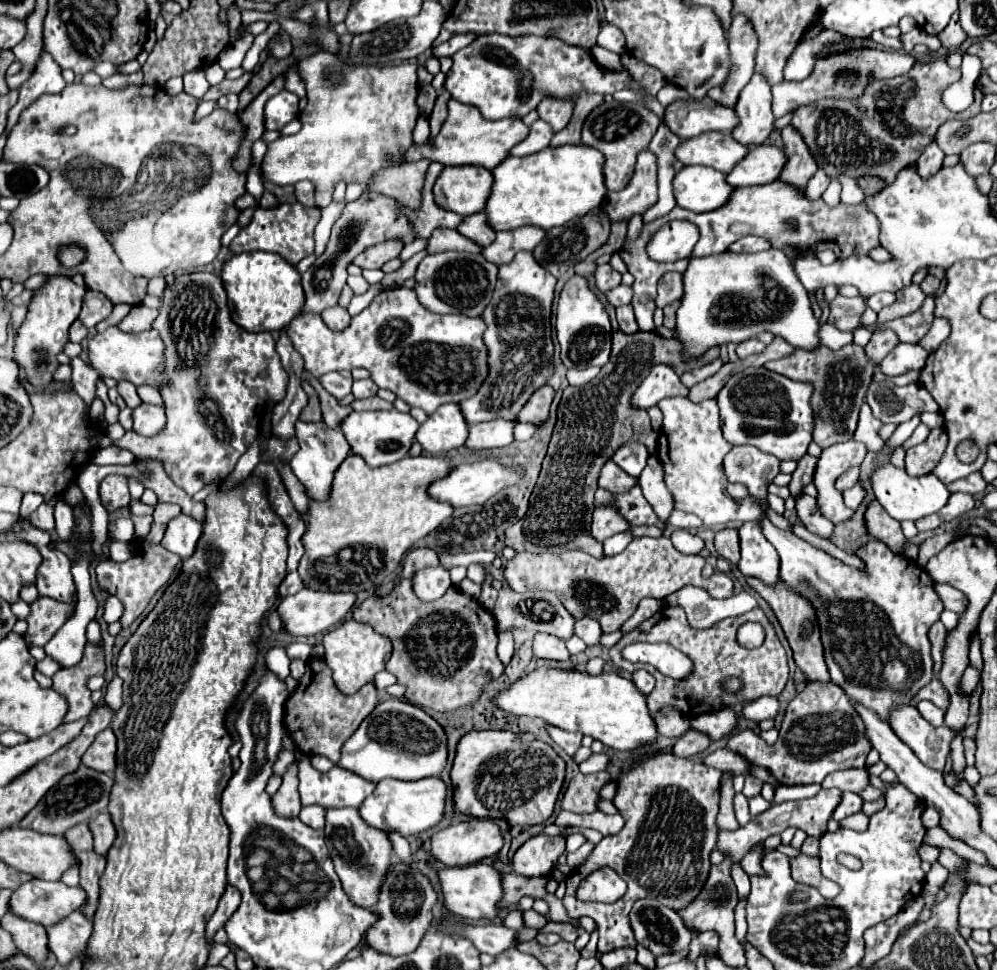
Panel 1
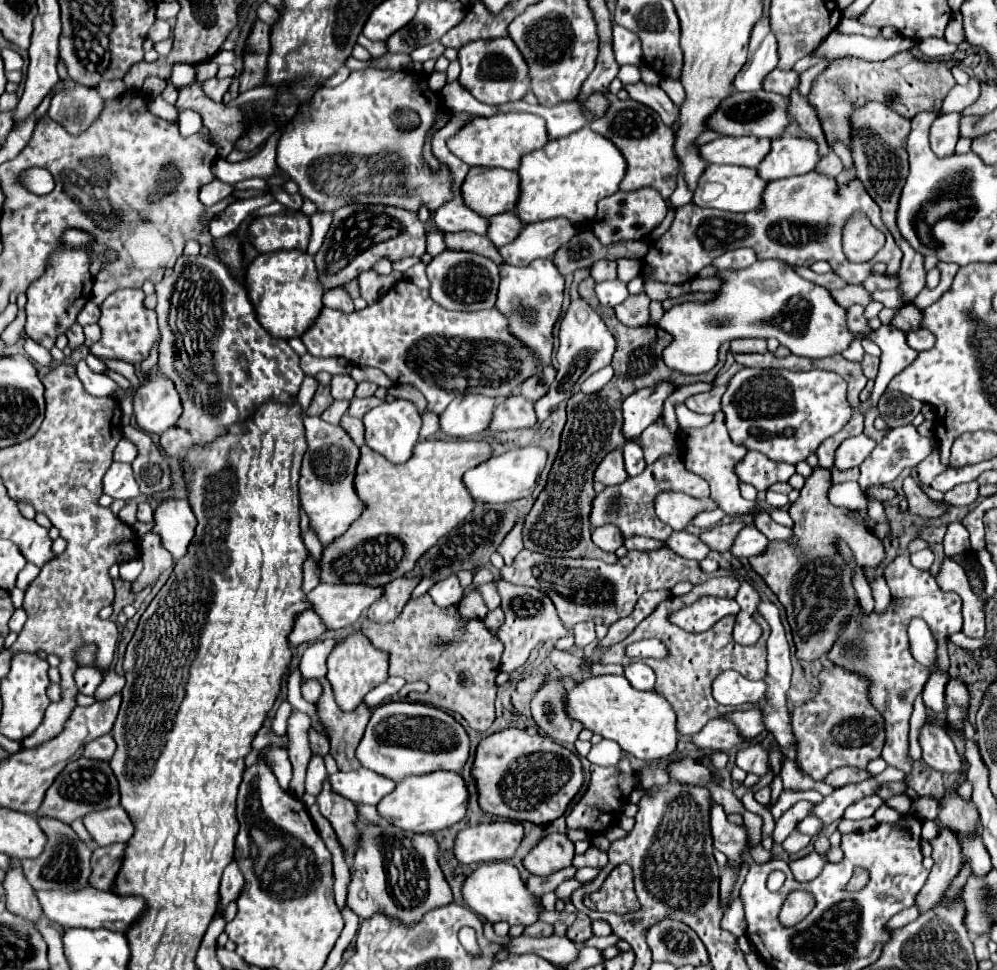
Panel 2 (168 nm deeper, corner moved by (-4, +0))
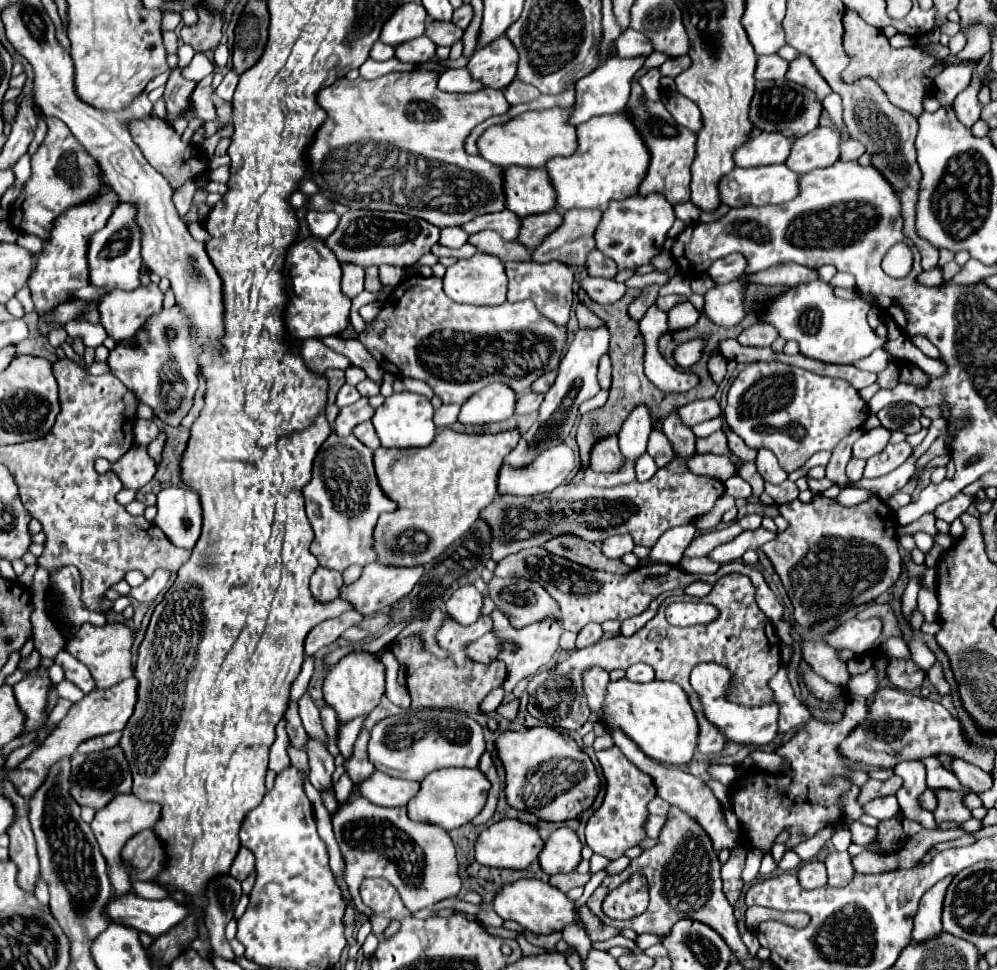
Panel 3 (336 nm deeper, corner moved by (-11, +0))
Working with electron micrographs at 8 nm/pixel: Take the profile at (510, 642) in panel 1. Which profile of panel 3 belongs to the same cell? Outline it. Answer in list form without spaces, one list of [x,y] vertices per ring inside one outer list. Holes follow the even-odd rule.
[[[496,687],[496,689],[492,689],[492,691],[484,697],[484,701],[480,703],[480,707],[482,707],[484,711],[494,711],[494,709],[502,703],[502,699],[504,699],[504,689],[502,689],[502,687]]]

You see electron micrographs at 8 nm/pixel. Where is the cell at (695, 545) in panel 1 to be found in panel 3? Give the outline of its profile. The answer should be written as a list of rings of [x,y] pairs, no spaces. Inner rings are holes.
[[[688,523],[684,527],[676,527],[676,529],[668,529],[668,533],[664,533],[656,545],[652,547],[652,553],[648,559],[640,561],[640,563],[648,563],[648,561],[662,561],[668,565],[678,565],[680,559],[684,557],[684,551],[688,549],[688,545],[694,539],[694,525]]]

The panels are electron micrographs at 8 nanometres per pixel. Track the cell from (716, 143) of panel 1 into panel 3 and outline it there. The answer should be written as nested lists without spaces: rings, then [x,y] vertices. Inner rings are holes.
[[[760,133],[748,139],[734,151],[734,163],[738,167],[756,167],[784,163],[790,153],[792,141],[780,133]]]

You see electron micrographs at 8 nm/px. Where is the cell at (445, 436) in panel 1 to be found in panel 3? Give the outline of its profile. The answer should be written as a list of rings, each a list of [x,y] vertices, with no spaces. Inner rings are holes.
[[[488,385],[462,403],[458,421],[464,425],[484,425],[512,417],[516,395],[506,385]]]

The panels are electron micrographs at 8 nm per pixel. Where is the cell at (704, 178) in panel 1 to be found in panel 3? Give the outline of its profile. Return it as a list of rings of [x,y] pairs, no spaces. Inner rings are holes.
[[[764,165],[764,167],[752,167],[752,169],[734,167],[718,183],[720,203],[726,203],[728,207],[746,207],[750,203],[756,207],[788,203],[788,201],[792,201],[792,197],[796,197],[798,179],[800,179],[800,175],[788,171],[786,165]]]

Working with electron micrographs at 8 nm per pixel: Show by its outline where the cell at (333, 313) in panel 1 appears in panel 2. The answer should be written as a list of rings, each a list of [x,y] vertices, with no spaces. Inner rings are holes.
[[[341,287],[341,289],[327,289],[325,295],[323,295],[323,303],[325,303],[325,307],[341,309],[345,313],[353,311],[353,299],[349,297],[345,287]]]

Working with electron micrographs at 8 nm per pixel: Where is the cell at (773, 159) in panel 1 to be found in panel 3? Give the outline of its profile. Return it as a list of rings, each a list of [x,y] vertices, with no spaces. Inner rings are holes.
[[[816,127],[808,135],[792,141],[792,151],[786,159],[786,167],[798,175],[818,167],[828,167],[838,161],[838,143],[842,133],[834,127]]]

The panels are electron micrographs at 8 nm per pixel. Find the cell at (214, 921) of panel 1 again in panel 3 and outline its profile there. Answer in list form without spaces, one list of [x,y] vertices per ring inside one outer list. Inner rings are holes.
[[[240,849],[232,867],[230,867],[230,875],[238,881],[244,881],[250,873],[254,871],[254,857],[248,849]]]

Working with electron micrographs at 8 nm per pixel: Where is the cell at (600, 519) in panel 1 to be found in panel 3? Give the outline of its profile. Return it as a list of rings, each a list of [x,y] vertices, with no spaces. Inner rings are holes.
[[[612,535],[602,541],[602,553],[610,559],[620,559],[624,553],[634,549],[634,541],[630,535]]]

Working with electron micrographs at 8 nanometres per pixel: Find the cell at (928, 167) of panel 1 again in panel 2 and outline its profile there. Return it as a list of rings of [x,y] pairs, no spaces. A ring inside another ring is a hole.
[[[947,113],[931,125],[931,149],[939,157],[951,155],[955,151],[955,145],[959,141],[959,121],[961,113]]]

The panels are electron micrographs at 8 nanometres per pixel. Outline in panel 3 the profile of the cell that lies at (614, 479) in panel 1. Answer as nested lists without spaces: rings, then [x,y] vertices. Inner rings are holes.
[[[606,437],[592,449],[590,467],[598,473],[616,473],[624,465],[624,455],[618,447],[618,437]]]

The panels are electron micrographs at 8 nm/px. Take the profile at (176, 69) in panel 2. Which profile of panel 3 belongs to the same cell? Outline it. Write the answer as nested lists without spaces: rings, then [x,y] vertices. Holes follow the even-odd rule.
[[[180,45],[176,55],[178,55],[178,69],[182,71],[182,69],[188,67],[188,63],[192,61],[192,57],[194,57],[194,49],[192,49],[190,45]]]

